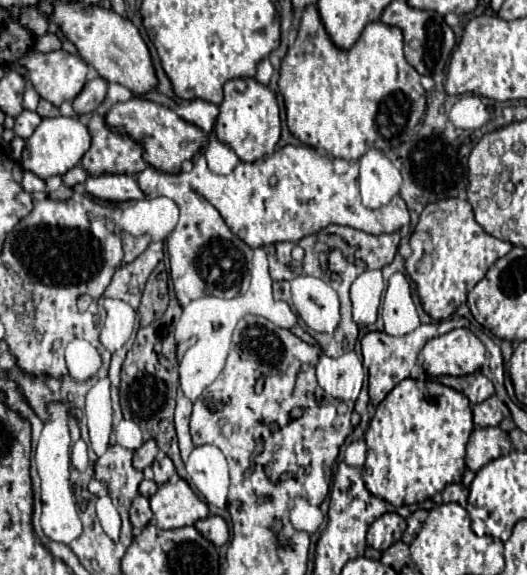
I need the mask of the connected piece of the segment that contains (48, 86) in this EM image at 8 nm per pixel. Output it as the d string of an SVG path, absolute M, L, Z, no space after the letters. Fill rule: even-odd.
M30 50L20 64L28 68L28 80L40 98L54 106L60 106L64 100L74 100L86 84L88 64L66 50L50 54Z

